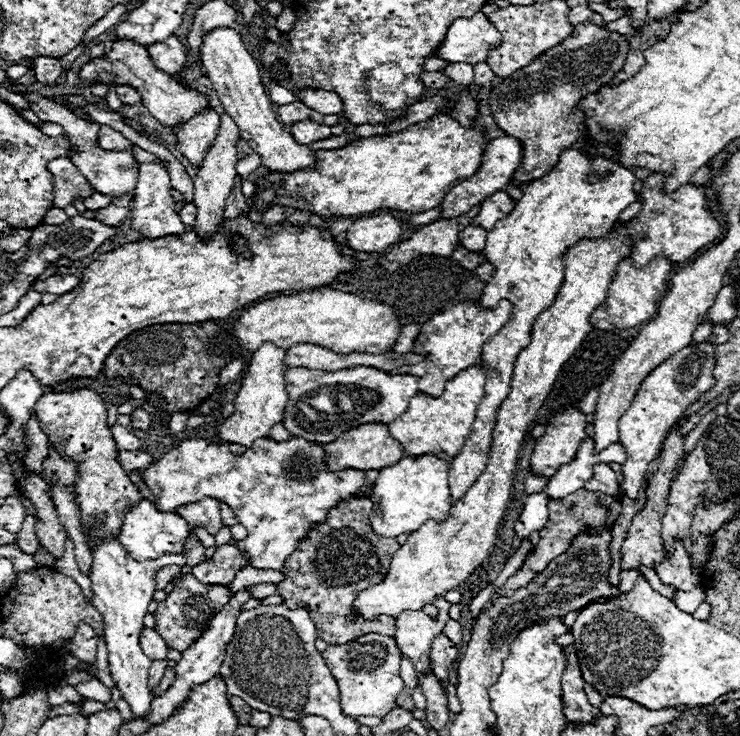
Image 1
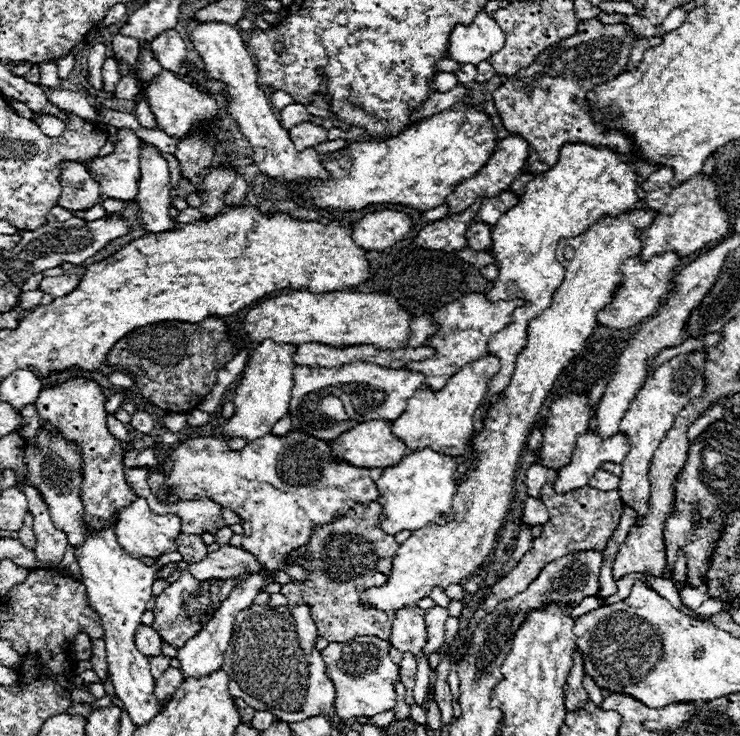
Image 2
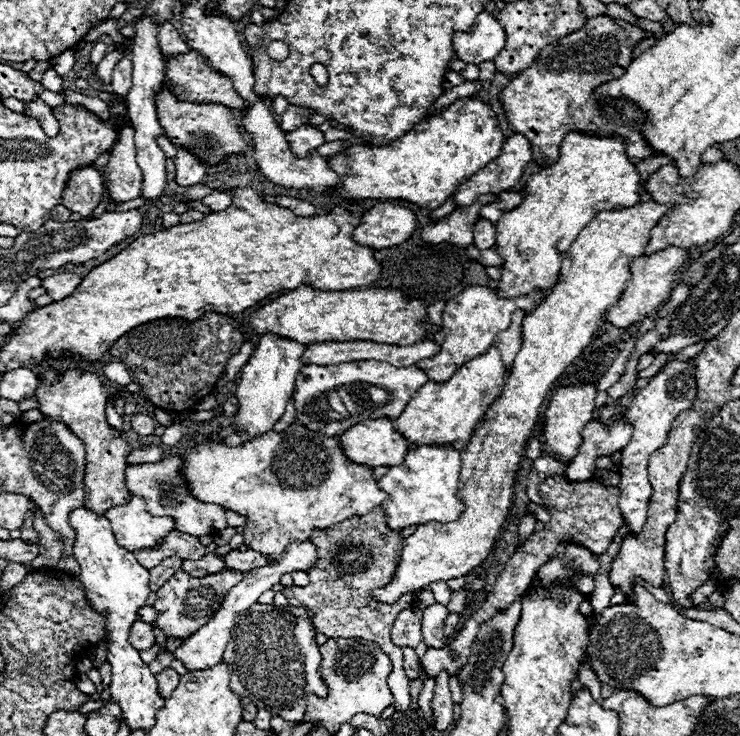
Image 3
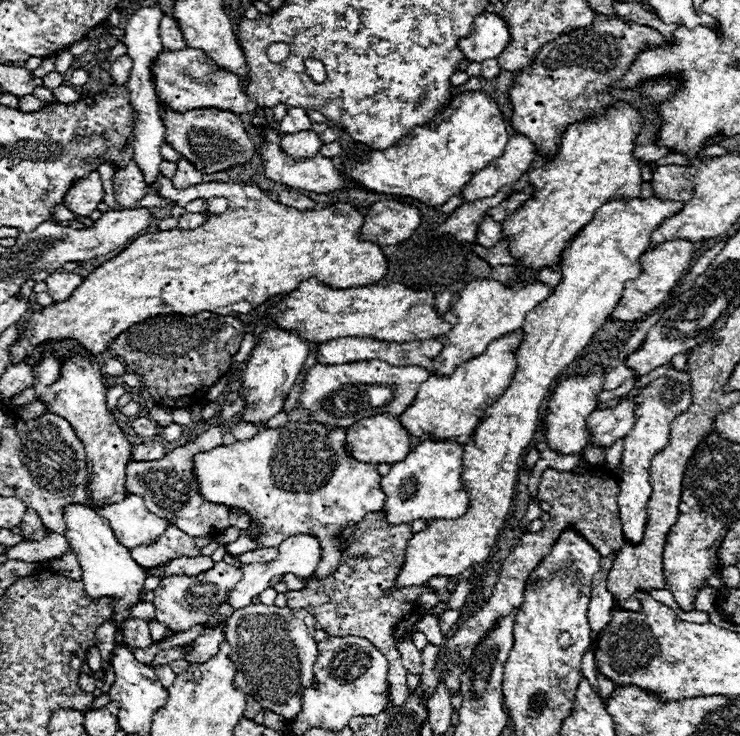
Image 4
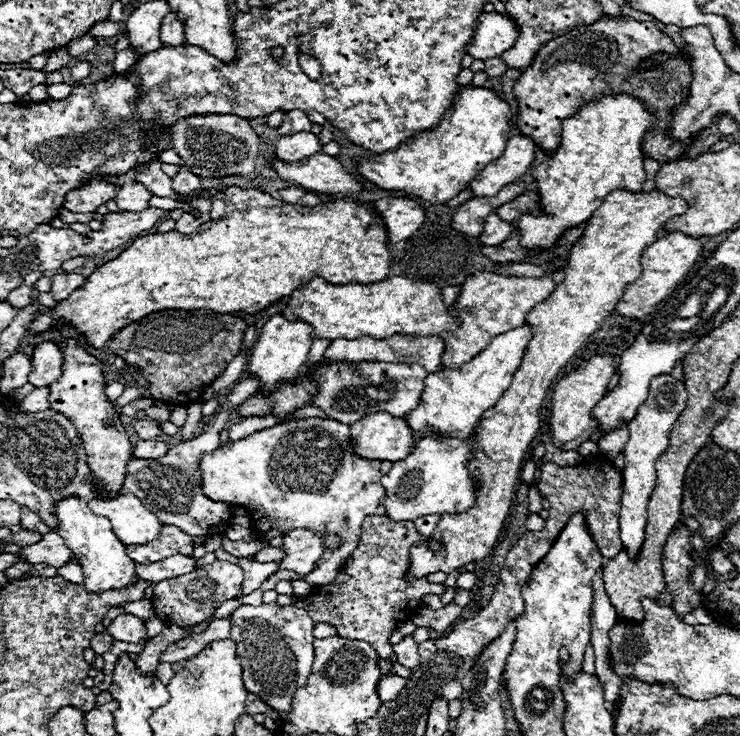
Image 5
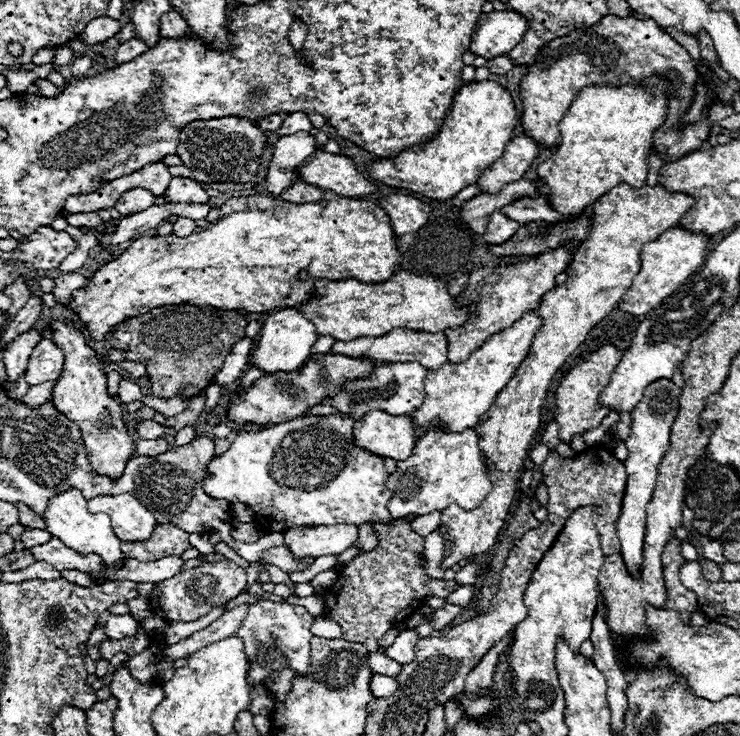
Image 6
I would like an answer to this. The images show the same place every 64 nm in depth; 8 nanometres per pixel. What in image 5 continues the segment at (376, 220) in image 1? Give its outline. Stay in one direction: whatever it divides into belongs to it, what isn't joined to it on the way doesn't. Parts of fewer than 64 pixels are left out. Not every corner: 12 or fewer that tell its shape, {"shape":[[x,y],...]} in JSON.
{"shape":[[382,198],[374,206],[390,242],[412,236],[426,210],[408,198]]}

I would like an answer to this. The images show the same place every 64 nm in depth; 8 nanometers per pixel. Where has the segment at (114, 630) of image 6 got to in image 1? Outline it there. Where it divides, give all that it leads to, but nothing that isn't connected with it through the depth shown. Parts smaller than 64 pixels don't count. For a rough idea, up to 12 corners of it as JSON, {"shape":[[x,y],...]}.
{"shape":[[152,628],[140,632],[140,646],[152,660],[164,660],[168,646]]}

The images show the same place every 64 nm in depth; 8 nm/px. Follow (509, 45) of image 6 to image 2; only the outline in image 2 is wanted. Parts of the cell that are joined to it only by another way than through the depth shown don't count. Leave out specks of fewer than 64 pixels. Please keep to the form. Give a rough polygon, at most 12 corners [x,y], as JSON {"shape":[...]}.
{"shape":[[478,12],[450,34],[448,56],[460,64],[490,60],[504,32]]}

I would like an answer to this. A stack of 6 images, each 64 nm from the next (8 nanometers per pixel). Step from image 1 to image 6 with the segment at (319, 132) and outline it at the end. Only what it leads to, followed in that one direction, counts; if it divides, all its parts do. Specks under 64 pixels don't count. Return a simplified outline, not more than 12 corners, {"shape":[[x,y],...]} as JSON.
{"shape":[[296,132],[274,144],[266,190],[298,182],[298,166],[314,152],[314,136]]}

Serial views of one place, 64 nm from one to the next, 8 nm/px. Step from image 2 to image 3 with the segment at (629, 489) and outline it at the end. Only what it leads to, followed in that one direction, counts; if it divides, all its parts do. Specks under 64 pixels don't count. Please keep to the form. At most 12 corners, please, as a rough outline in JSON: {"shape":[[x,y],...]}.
{"shape":[[672,360],[626,410],[618,506],[640,534],[652,496],[648,458],[692,406],[692,362]]}

